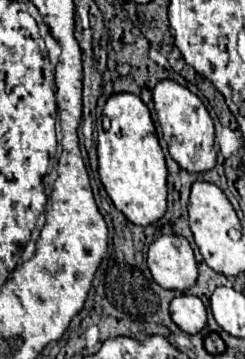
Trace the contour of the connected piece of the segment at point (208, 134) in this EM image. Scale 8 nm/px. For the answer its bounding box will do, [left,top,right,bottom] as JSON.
[154,80,216,172]

